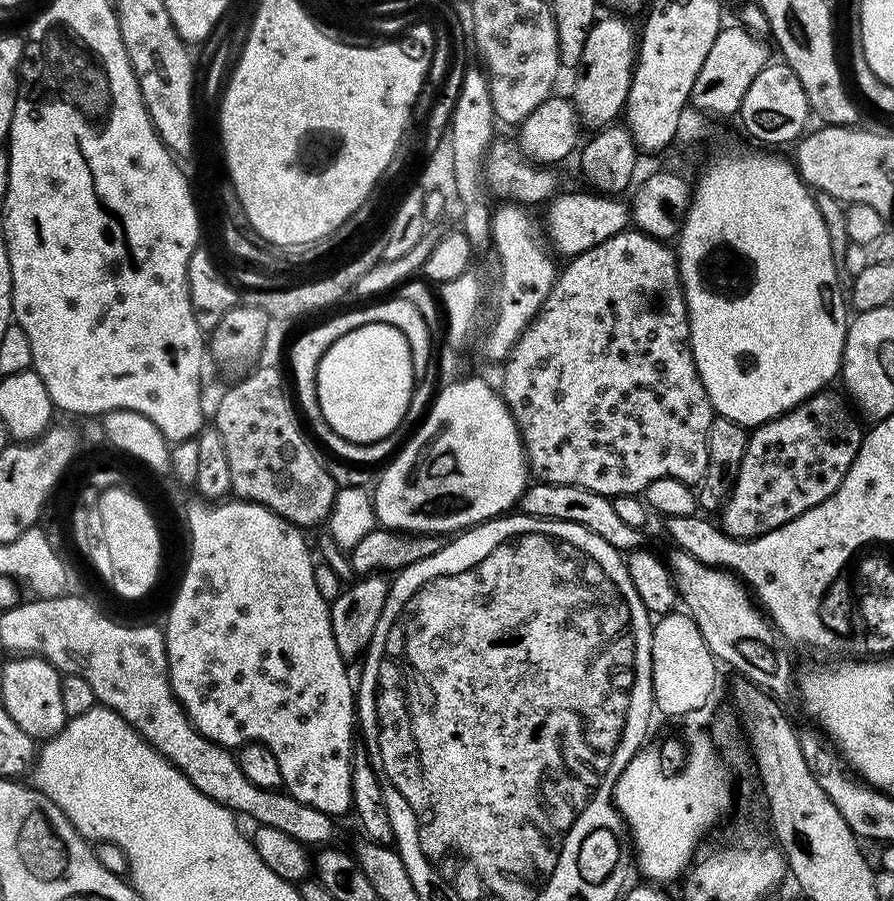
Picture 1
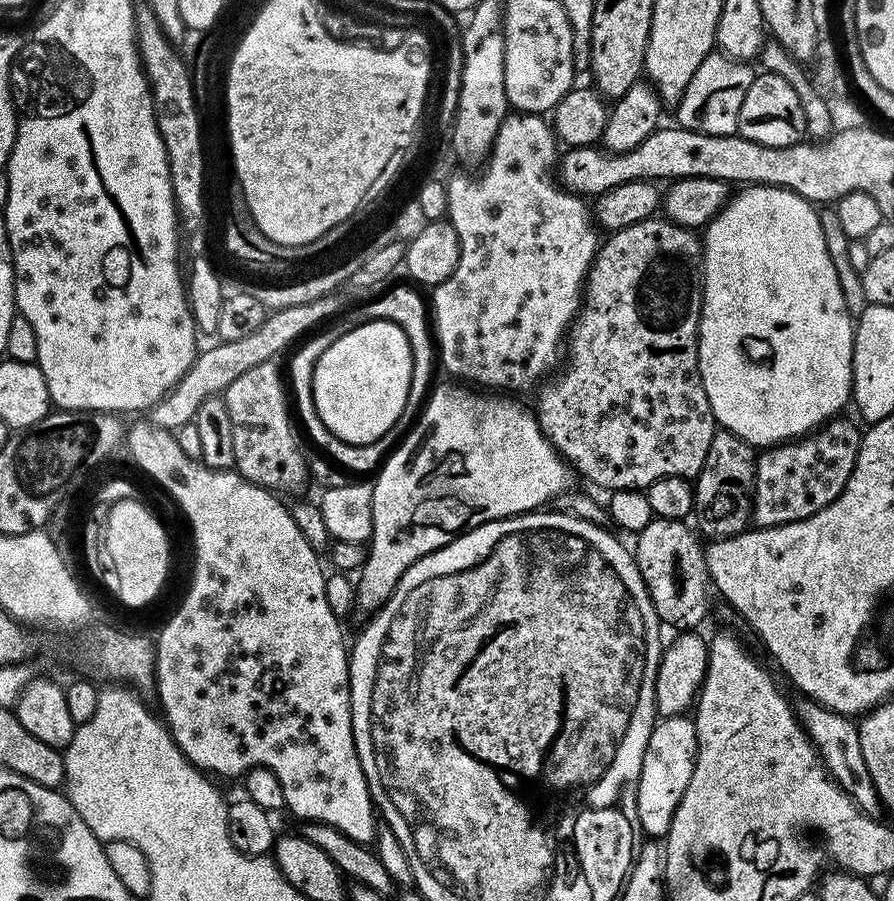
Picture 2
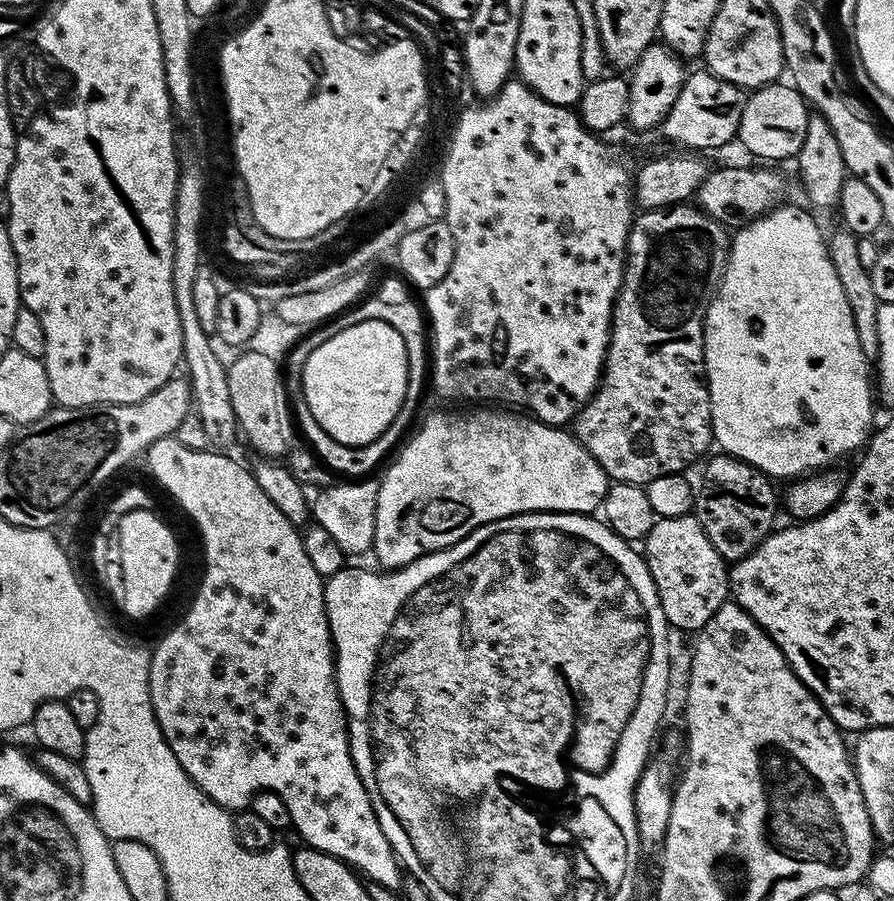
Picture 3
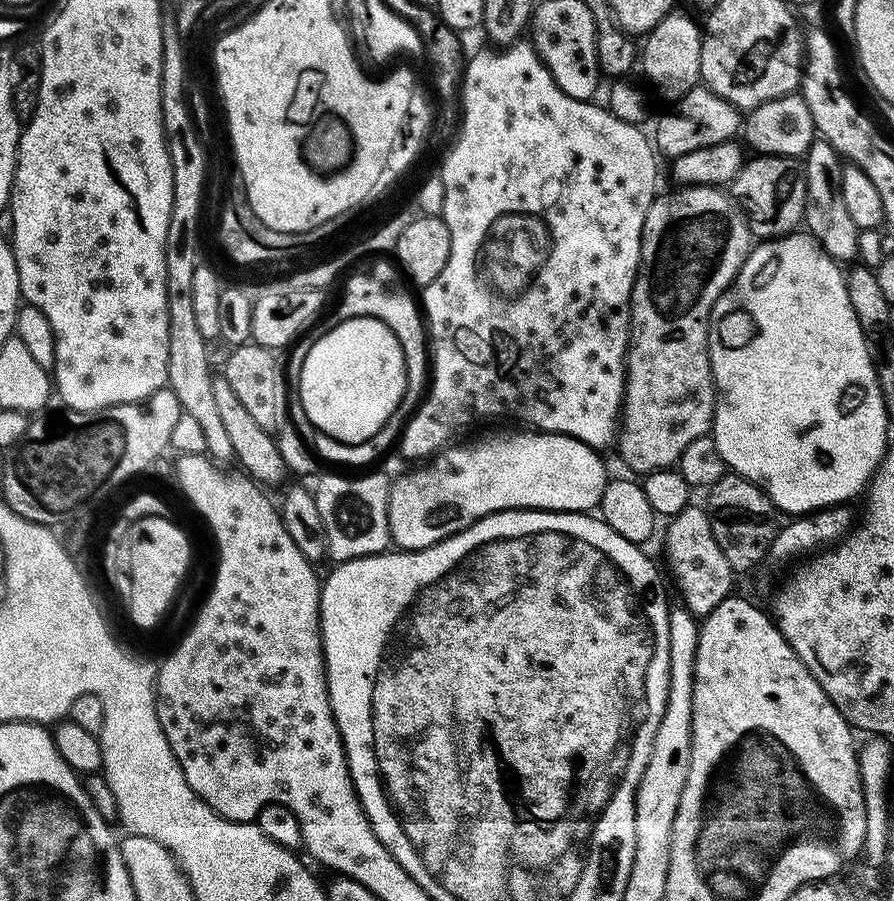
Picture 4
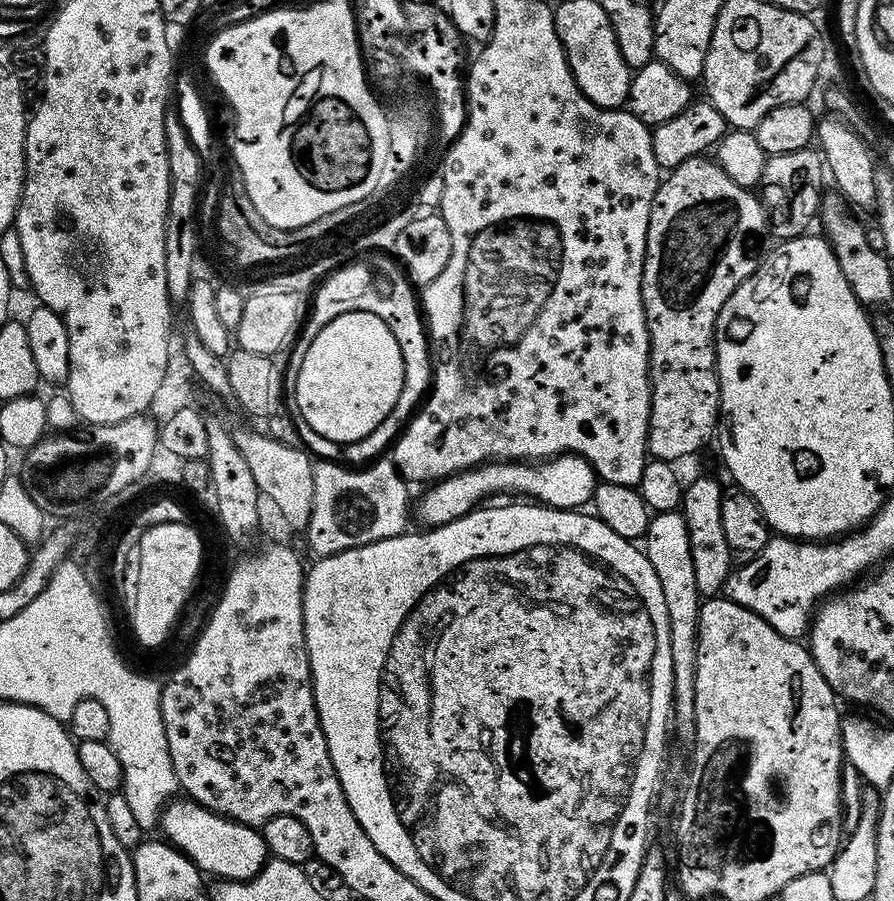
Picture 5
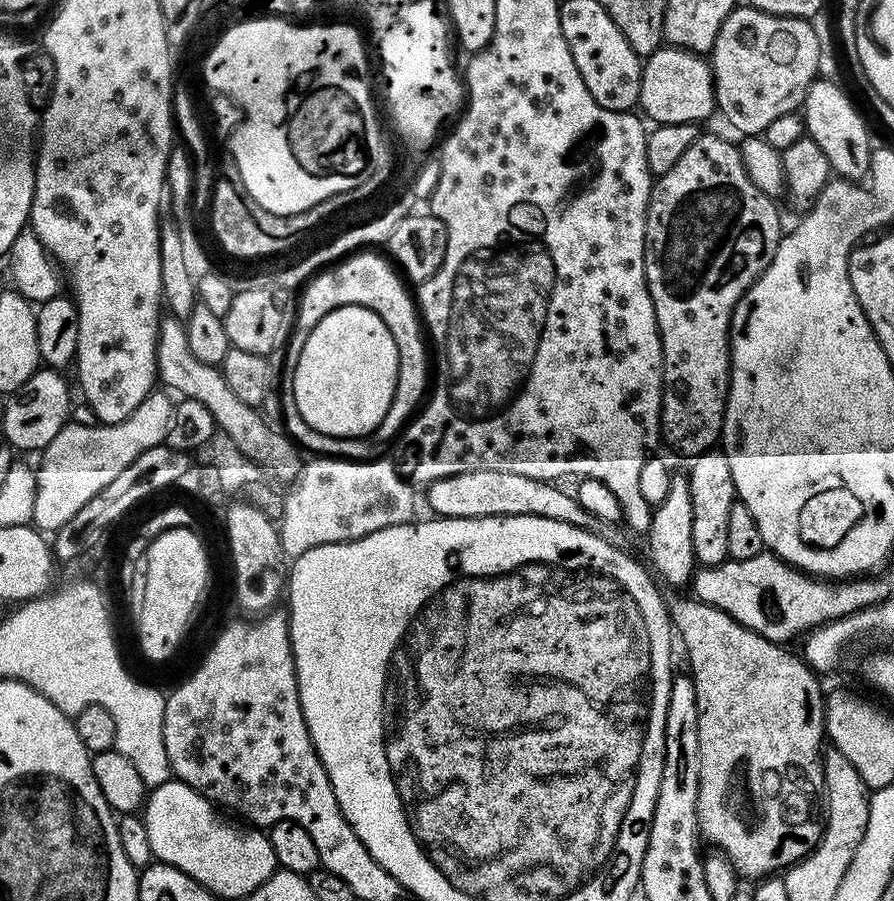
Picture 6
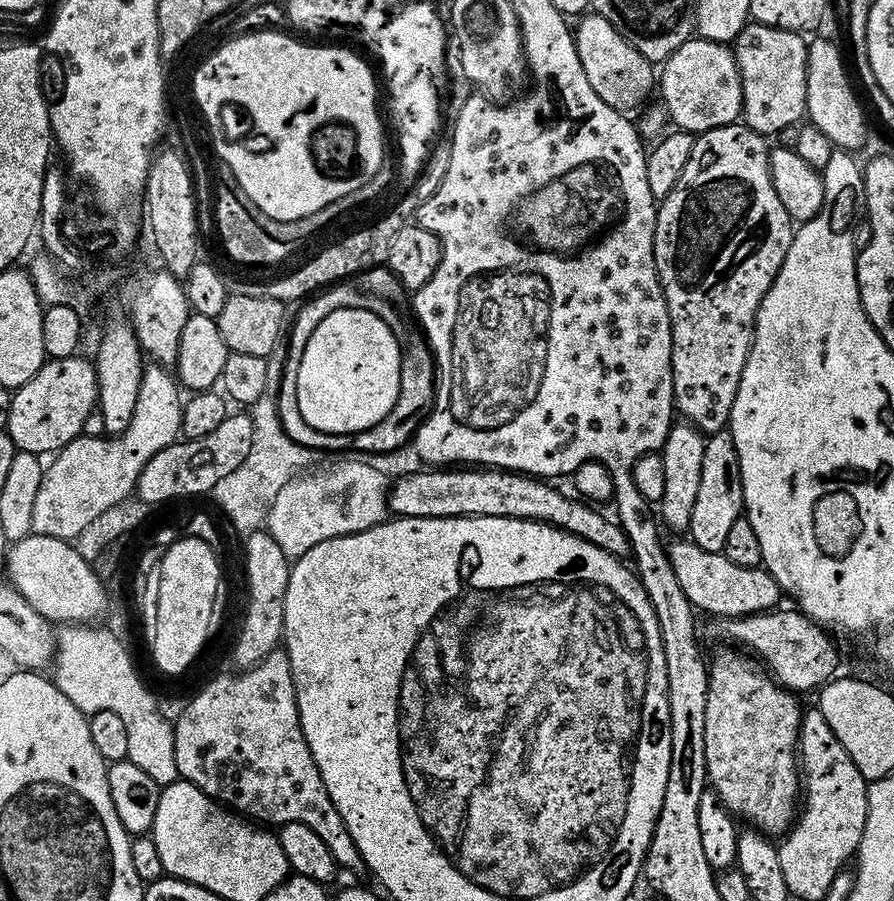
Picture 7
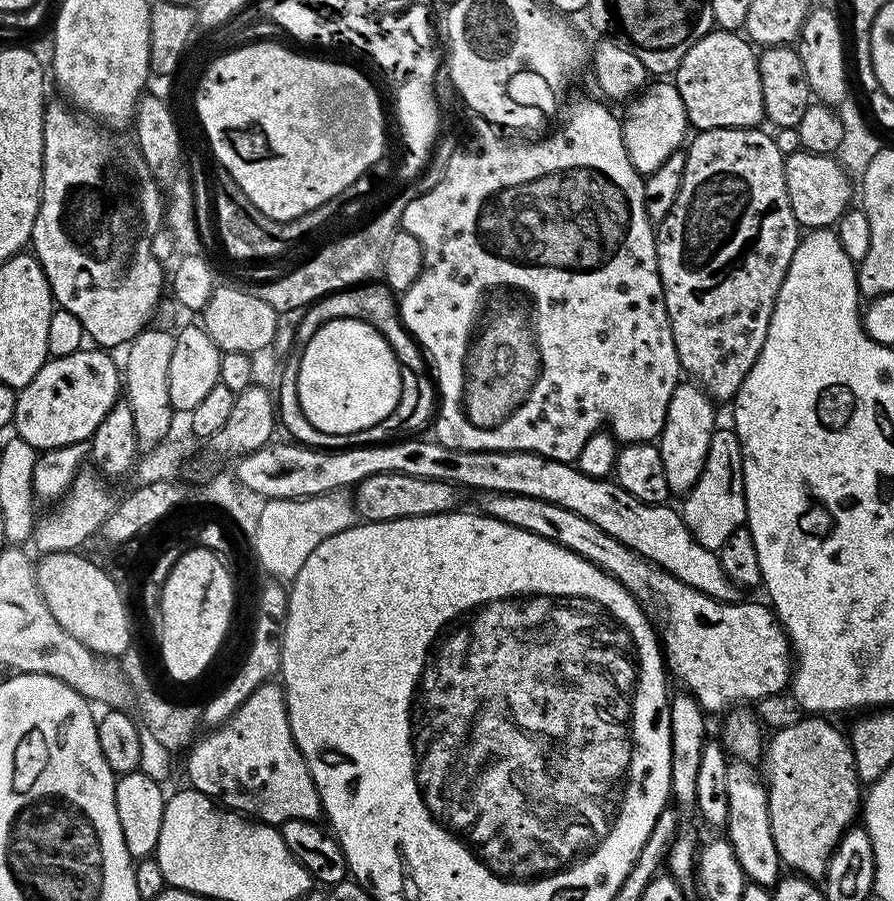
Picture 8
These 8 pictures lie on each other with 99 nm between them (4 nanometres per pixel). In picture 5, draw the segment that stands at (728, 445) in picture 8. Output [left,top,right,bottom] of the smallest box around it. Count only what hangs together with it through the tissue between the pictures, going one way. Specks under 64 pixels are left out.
[682,476,734,598]

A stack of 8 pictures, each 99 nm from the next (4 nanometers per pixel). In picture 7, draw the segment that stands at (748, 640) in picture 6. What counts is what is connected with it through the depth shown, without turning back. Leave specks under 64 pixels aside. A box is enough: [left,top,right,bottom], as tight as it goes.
[706,646,802,838]

